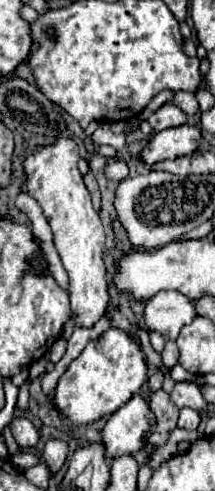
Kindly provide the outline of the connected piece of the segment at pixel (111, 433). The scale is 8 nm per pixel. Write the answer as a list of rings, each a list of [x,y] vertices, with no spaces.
[[[134,395],[126,405],[110,415],[104,425],[102,443],[108,459],[136,453],[144,447],[150,431],[150,405],[142,395]]]

